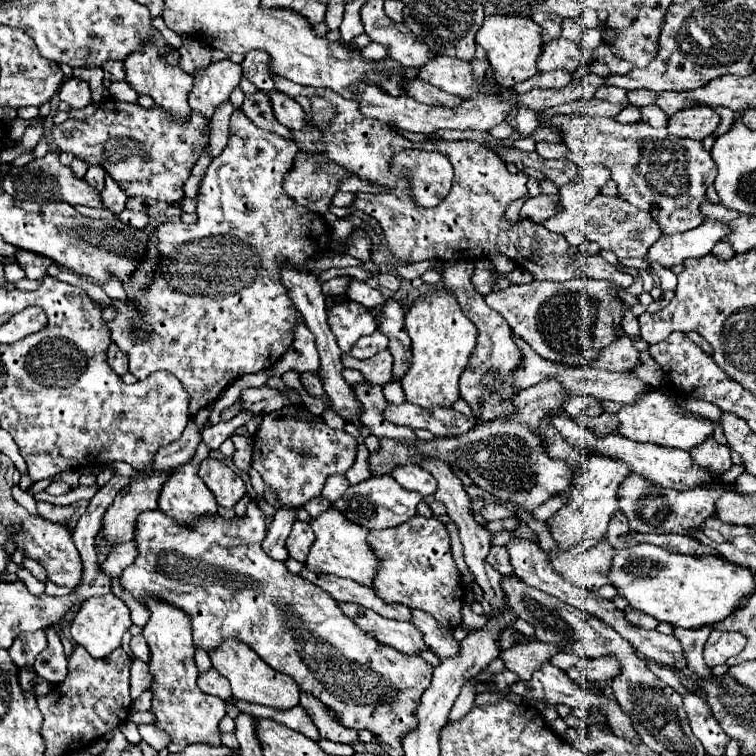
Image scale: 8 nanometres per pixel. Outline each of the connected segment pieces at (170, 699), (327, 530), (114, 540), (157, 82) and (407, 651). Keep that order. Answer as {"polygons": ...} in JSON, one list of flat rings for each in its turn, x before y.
{"polygons":[[[147,599,145,607,151,617,143,629,143,637,147,639,151,661,149,673,153,675,153,707,151,713,157,717,155,725,171,735,171,745,167,747,171,753,183,751,183,747,191,743,211,743,213,747,221,745,219,721,225,717,225,701,213,695,199,691,197,687,197,667,195,667,195,647,191,637,191,619,171,607,171,603,163,603,163,599]],[[327,509,323,515,319,515,315,521,311,521,311,527,315,531,315,543,309,551,309,557,305,561,305,567,313,573,329,573,343,579,357,581,361,585,373,585,375,571,379,567,377,555,373,555,369,543,367,543,367,529,359,527,351,521,347,521,339,511]],[[113,463,109,467,113,467,113,471,119,473,119,475,131,475,131,483,117,493,115,503,105,511,105,517,103,517,103,541,107,541,109,545,117,545,117,543,125,543,125,541,135,539,135,519,139,519,139,515,143,511,149,511,149,509,155,511,157,509,159,491,163,489,163,483,167,481,167,475,171,473,171,469,161,471,161,473,139,475,127,463]],[[143,47,143,51,133,51,123,61,123,65,127,71,127,83,131,83,137,93,145,93,145,95,153,97,153,101,157,105,171,111,171,115,177,117,181,123,187,123,189,113,191,113,187,97,189,97,191,83,193,83,193,77,189,73,185,73,181,67,163,63,163,55,159,55,159,51,155,51,155,47]],[[339,603,339,607,361,629,371,631,379,643,389,645,403,655,419,655,421,651,429,649,423,641,423,633,413,623,385,619,379,613,355,603]]]}

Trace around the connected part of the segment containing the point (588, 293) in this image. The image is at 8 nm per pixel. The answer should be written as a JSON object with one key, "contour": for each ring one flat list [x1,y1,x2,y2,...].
{"contour":[[571,279,571,281,531,281,527,285,513,285,505,291,491,291,485,295,485,303,499,311,517,337,521,337,529,347,547,361,569,365,569,367,585,367,599,355,599,351,611,343,619,335,619,325,623,321,623,299,619,289,613,287,609,281,595,281,595,279]]}

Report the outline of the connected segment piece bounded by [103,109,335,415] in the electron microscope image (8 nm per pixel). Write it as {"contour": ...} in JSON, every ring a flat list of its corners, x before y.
{"contour":[[241,109,233,113,229,129,231,135,225,151,211,161,197,185,197,223,185,225,183,221,167,221,159,225,155,235,163,259,151,287,141,291,135,301,113,301,115,309,103,307,103,319,111,329,113,343,129,355,129,373,137,379,145,379,153,371,167,369,179,377,189,393,191,415,211,405,237,377,273,367,289,349,295,323,301,323,301,315,295,311,291,299,287,299,283,283,279,283,279,263,291,263,291,267,307,273,307,261,315,257,315,253,319,257,331,251,335,245,325,219,297,205,283,189,283,177,291,171,299,151,297,145,291,139,255,127]]}

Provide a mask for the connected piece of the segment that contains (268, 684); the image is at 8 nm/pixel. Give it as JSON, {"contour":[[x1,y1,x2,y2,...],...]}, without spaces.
{"contour":[[227,639,223,647,215,647,215,649,217,651,209,653,211,663,223,677,229,679,233,697,273,709,291,709,299,705,299,687,295,685,295,681,289,679,289,675,283,675,267,667,267,663,263,663,263,659,259,659,259,655,251,651,251,647,243,647,243,643,235,643,235,639]]}

